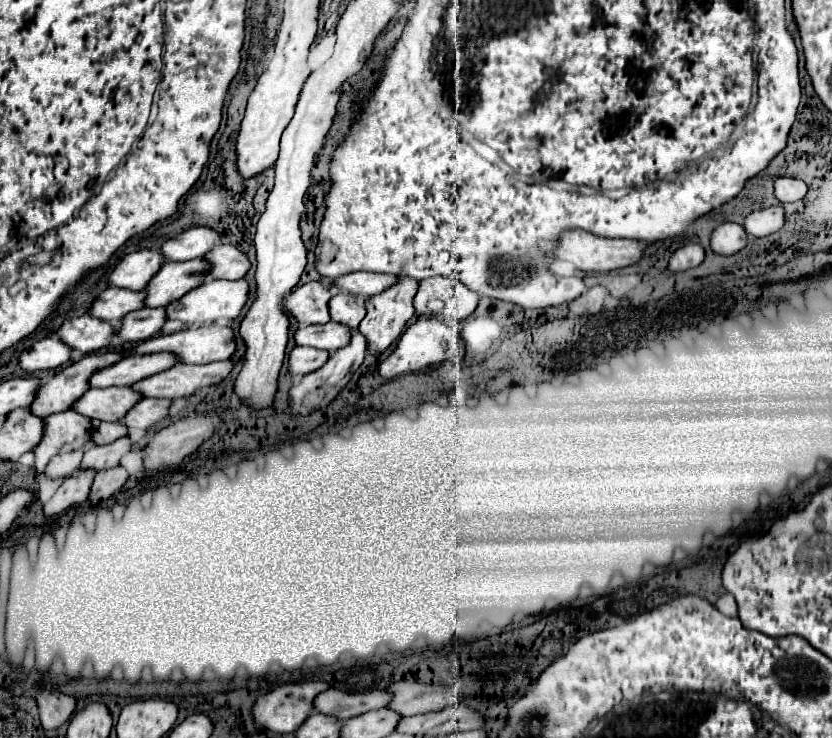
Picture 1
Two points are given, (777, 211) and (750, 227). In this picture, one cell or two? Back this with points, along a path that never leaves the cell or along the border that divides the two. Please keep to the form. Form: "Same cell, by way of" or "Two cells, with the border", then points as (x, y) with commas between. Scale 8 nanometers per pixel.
Same cell, by way of (774, 220)

